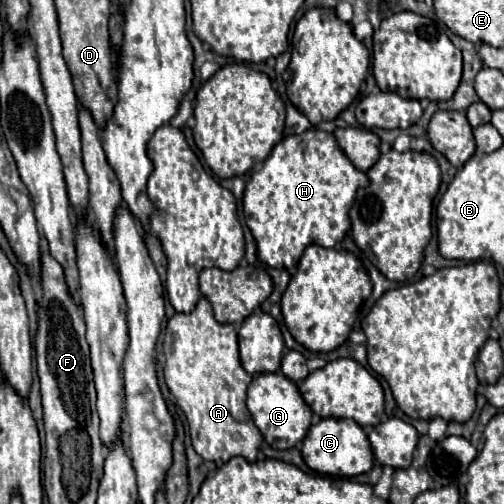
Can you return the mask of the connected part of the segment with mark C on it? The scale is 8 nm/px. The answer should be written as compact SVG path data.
M322 419L320 423L312 425L308 435L302 441L302 459L306 465L322 475L338 475L340 477L354 477L360 473L368 473L374 465L372 447L364 433L364 429L352 419Z

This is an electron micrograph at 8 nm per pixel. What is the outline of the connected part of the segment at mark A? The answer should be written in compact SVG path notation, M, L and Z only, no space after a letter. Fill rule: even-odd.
M202 297L192 313L176 313L164 333L164 381L174 395L178 407L184 411L190 427L190 439L194 451L204 461L228 461L236 455L242 455L246 461L256 461L258 447L262 443L262 435L258 427L254 425L248 409L246 409L246 389L252 381L252 375L248 375L240 365L238 355L238 335L232 325L222 325L214 319L212 305Z

